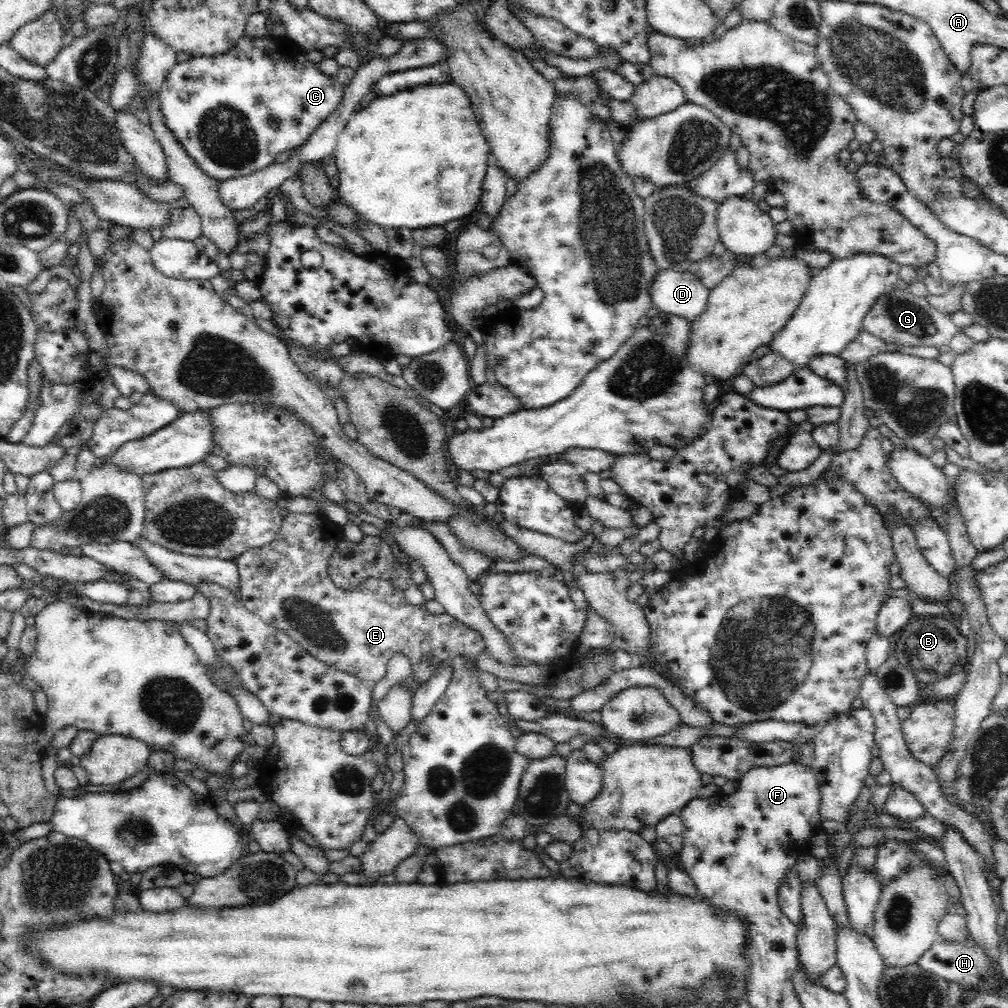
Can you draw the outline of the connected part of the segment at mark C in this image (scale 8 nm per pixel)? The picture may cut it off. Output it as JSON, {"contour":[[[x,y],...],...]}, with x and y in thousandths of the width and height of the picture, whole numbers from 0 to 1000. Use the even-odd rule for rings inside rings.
{"contour":[[[242,36],[224,53],[188,57],[186,62],[171,65],[156,96],[163,124],[173,134],[175,141],[183,147],[181,150],[185,150],[185,154],[188,155],[202,174],[218,181],[254,172],[271,163],[278,151],[286,148],[292,150],[301,144],[317,123],[337,105],[340,87],[331,76],[317,71],[315,63],[305,58],[305,52],[295,48],[284,36],[277,40],[272,40],[269,36],[265,39]],[[268,99],[292,101],[290,115],[286,119],[277,119],[276,123],[268,123]]]}

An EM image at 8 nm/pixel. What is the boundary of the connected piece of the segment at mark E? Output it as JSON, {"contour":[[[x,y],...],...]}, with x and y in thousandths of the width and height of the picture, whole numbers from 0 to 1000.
{"contour":[[[286,509],[270,538],[262,543],[243,547],[232,557],[238,568],[237,594],[244,605],[284,628],[303,648],[324,661],[371,677],[381,673],[385,657],[391,649],[401,649],[405,653],[407,669],[417,679],[433,669],[435,664],[447,661],[450,653],[462,652],[464,656],[472,658],[472,651],[481,645],[479,633],[474,627],[444,608],[428,608],[421,598],[405,598],[402,587],[391,582],[385,575],[365,573],[349,586],[341,586],[331,580],[323,565],[326,555],[340,536],[340,525],[330,520],[323,510]]]}

